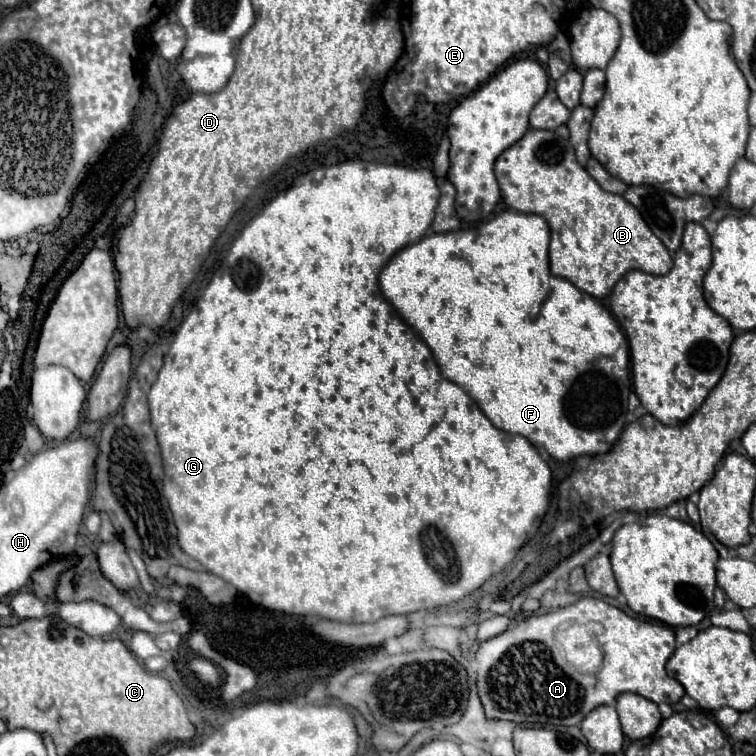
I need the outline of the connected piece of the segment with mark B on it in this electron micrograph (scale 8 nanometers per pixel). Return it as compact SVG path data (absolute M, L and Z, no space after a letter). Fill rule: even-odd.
M529 129L523 139L505 149L495 161L495 177L503 195L503 201L519 213L535 213L547 219L551 227L549 265L555 277L571 281L577 289L601 299L611 293L613 285L631 269L645 271L649 275L665 275L671 267L671 255L667 247L649 231L641 213L627 203L621 195L601 189L595 179L577 163L573 145L559 137L555 131Z

